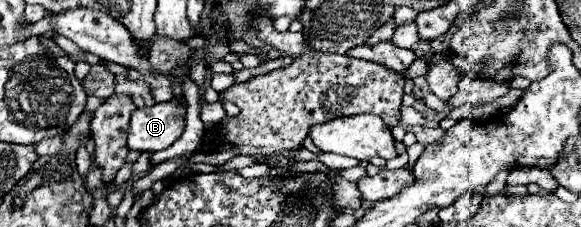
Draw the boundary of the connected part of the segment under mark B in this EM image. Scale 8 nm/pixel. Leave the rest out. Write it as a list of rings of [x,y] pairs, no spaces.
[[[179,100],[137,108],[131,114],[127,148],[135,152],[157,152],[169,148],[185,128],[185,108]]]

